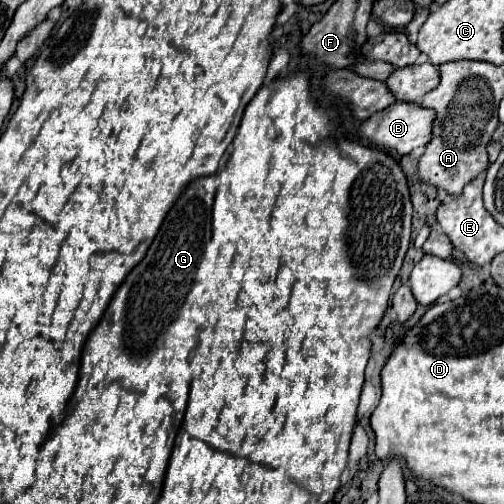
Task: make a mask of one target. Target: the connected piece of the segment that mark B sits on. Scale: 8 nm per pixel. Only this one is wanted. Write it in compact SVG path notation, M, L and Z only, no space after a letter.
M395 101L393 105L385 107L383 111L373 113L367 121L363 121L357 127L357 135L361 139L367 139L371 147L375 149L385 149L385 151L393 151L399 157L407 155L411 149L415 147L423 147L429 141L431 135L431 123L433 123L433 111L431 109L423 109L417 103L399 103Z

